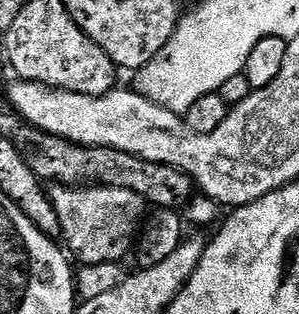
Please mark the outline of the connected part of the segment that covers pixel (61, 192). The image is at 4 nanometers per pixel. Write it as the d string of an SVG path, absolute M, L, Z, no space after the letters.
M53 185L48 188L47 194L51 205L55 205L55 217L59 217L60 238L64 246L78 264L86 267L121 263L124 255L138 242L139 232L147 219L145 199L139 197L139 193L131 193L131 189L100 185Z

